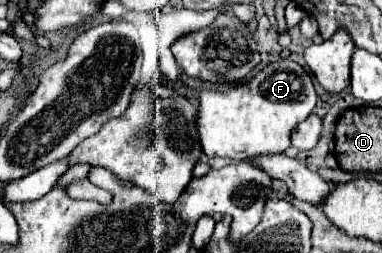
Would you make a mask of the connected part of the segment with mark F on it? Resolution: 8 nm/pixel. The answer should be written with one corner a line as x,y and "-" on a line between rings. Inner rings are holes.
281,59
263,67
251,81
237,85
229,91
201,91
197,107
197,133
203,153
207,157
227,157
233,161
245,161
261,153
283,153
291,145
291,129
307,119
317,103
311,77
299,63

